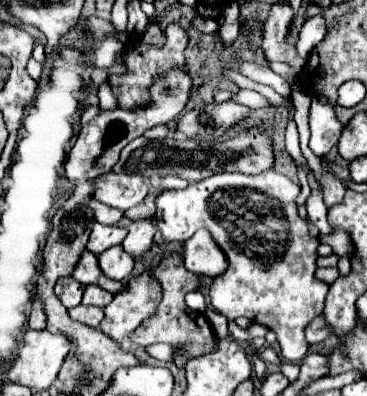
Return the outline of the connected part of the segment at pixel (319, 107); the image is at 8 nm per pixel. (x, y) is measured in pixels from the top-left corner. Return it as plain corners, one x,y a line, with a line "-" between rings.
312,96
309,109
310,139
309,147
315,155
323,157
327,151
337,145
343,125
337,121
333,107
326,97

